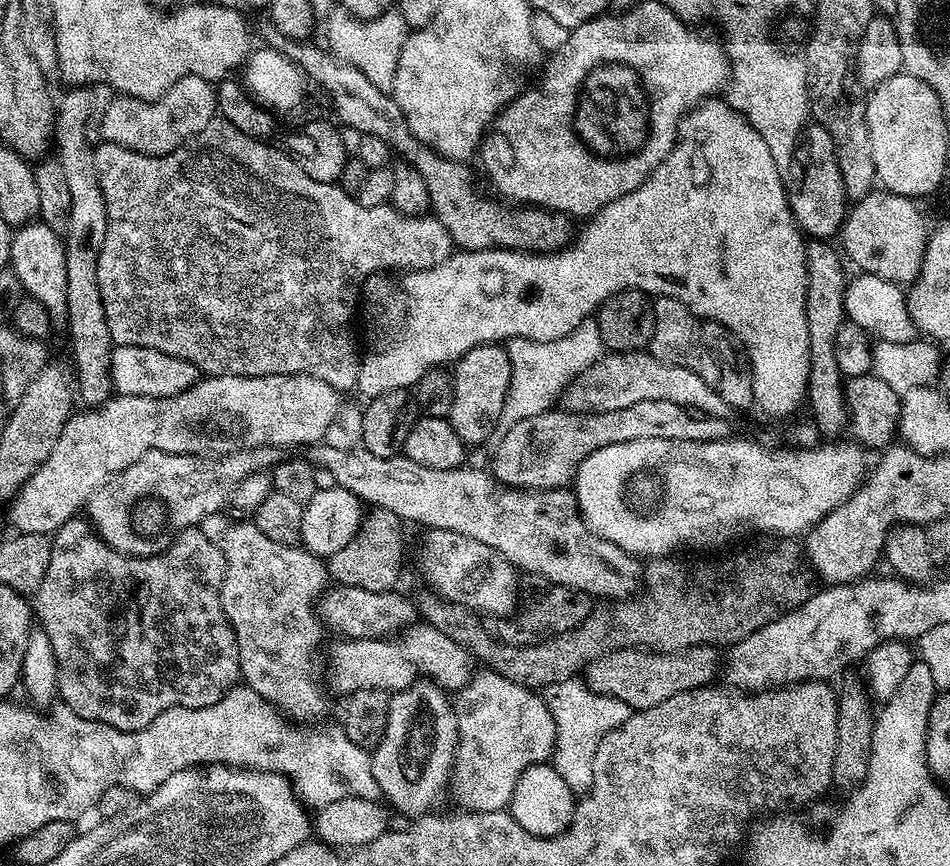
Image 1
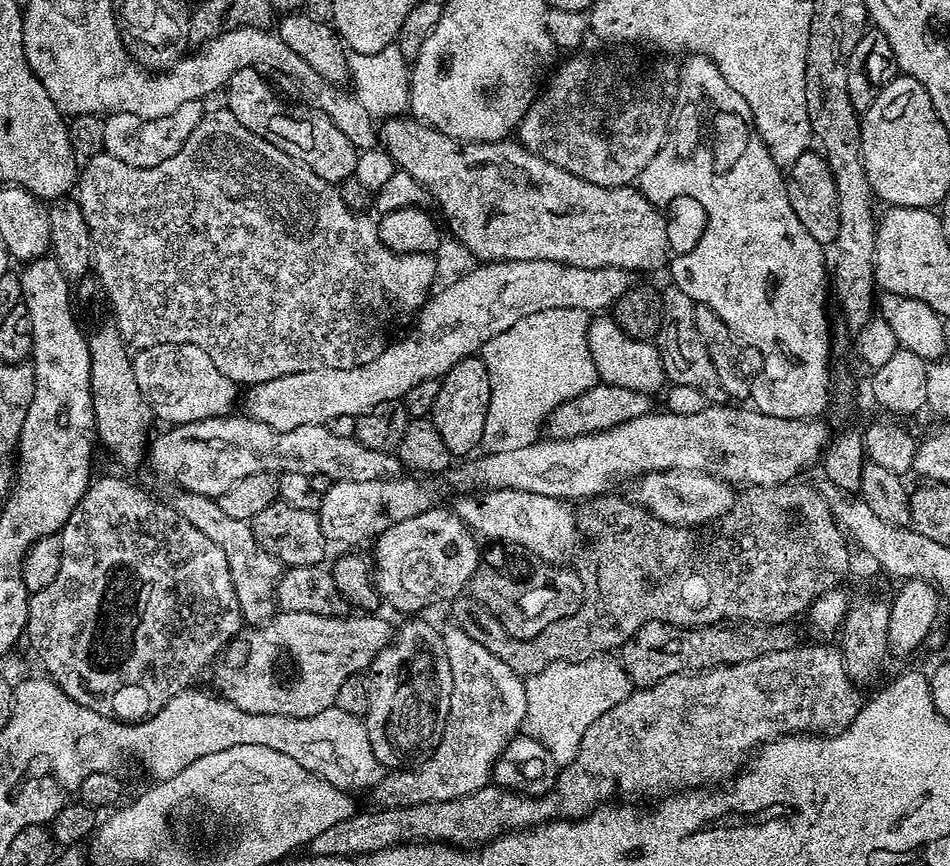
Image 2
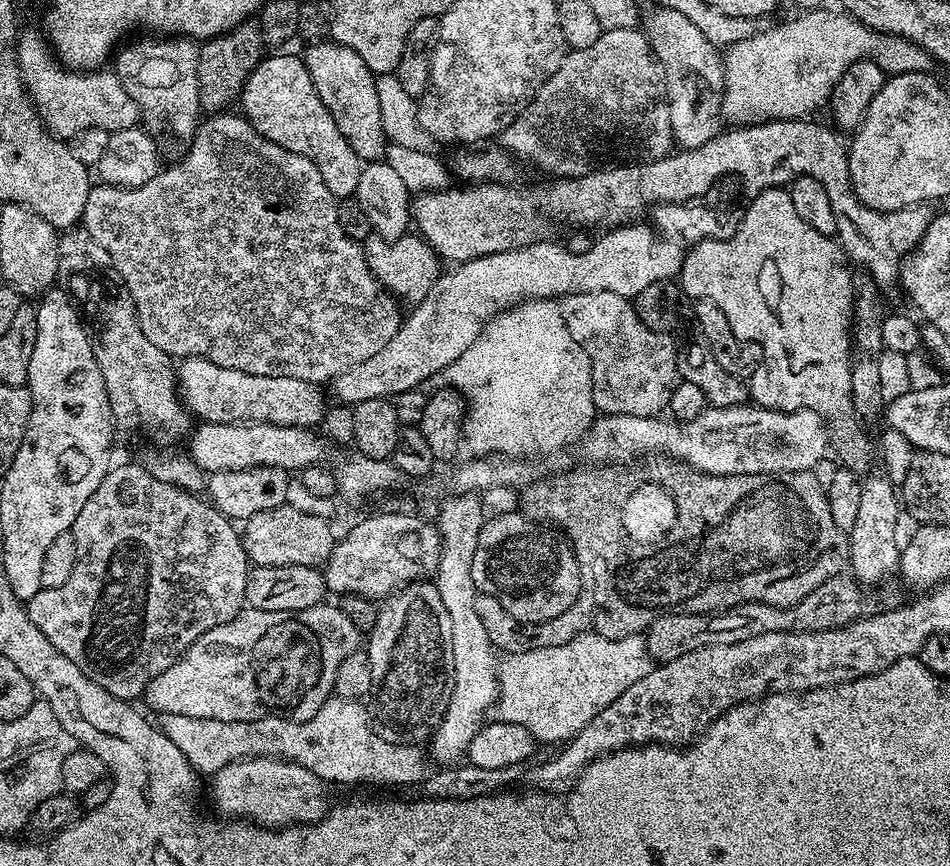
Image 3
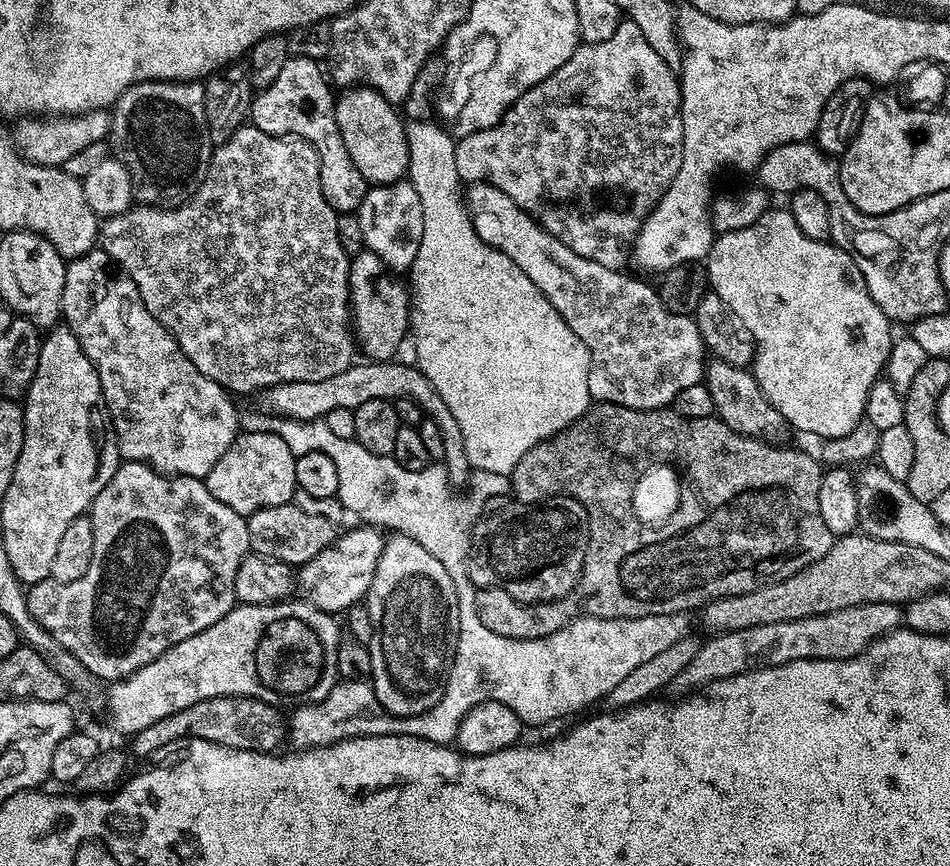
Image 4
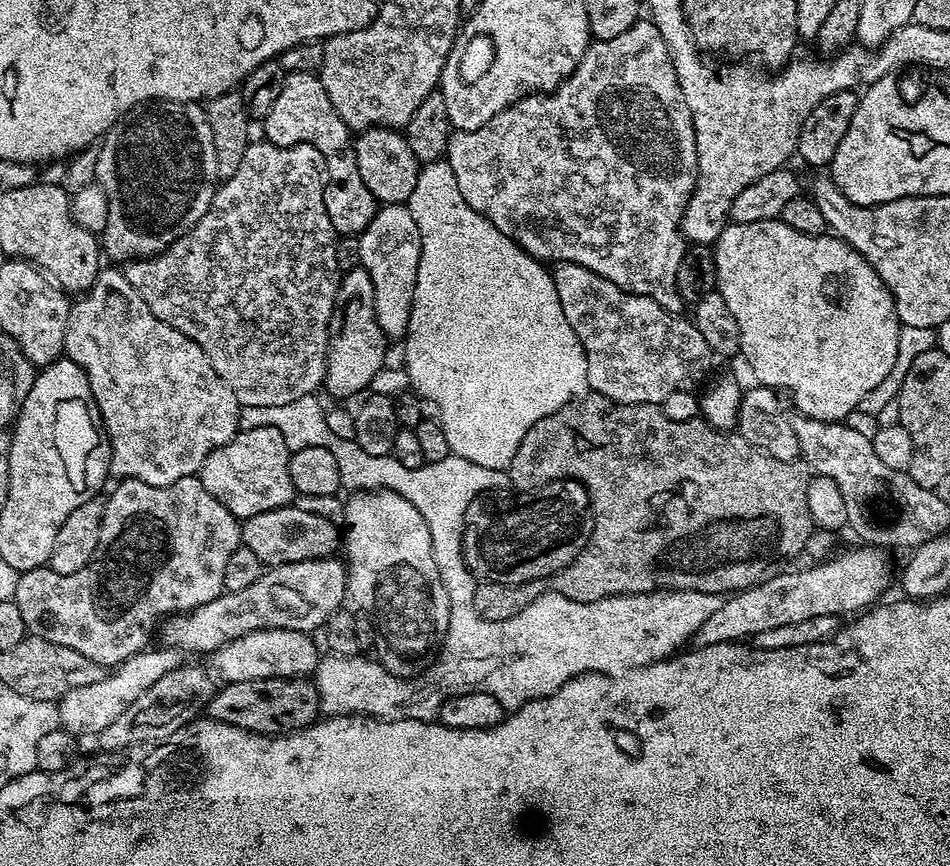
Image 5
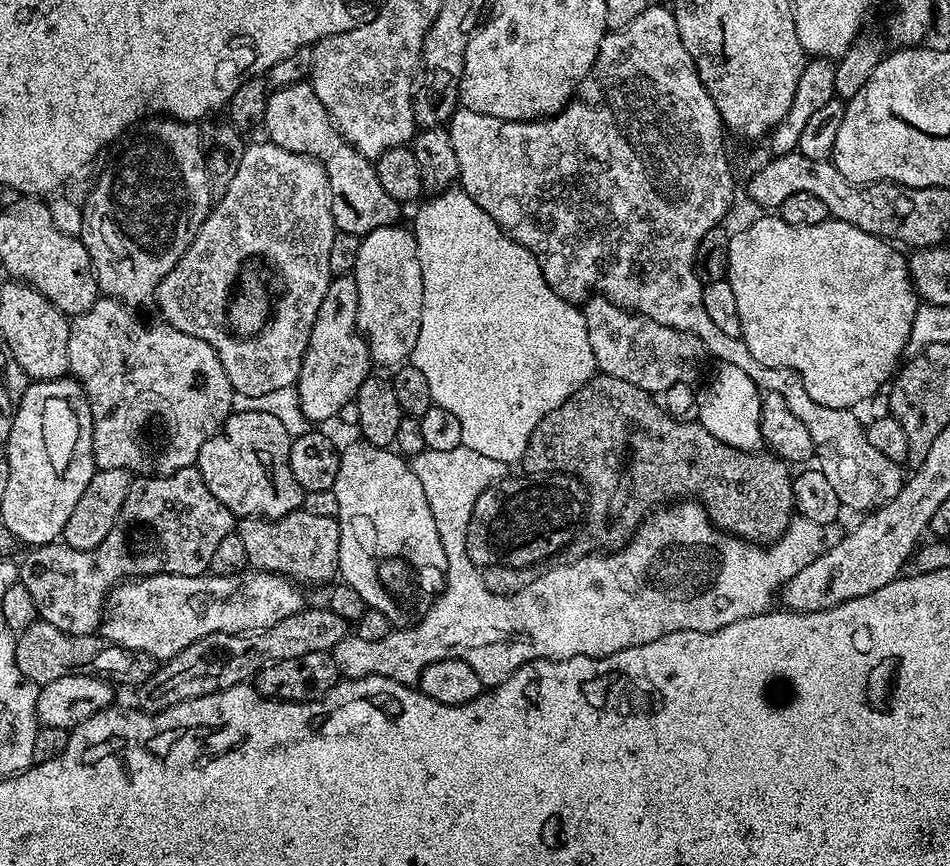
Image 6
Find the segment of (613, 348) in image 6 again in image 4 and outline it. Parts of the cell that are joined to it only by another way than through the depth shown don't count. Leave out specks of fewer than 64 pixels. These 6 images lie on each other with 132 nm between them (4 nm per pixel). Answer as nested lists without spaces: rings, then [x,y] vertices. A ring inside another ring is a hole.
[[[468,184],[464,192],[464,205],[472,219],[474,230],[482,242],[494,246],[546,294],[546,298],[562,314],[566,326],[586,342],[590,350],[590,394],[595,403],[626,406],[628,409],[658,409],[669,407],[686,386],[701,383],[706,367],[706,349],[698,334],[692,316],[674,314],[662,306],[662,298],[655,287],[636,276],[627,276],[624,270],[607,268],[590,258],[582,258],[570,250],[554,234],[550,234],[529,213],[502,194],[498,186]]]

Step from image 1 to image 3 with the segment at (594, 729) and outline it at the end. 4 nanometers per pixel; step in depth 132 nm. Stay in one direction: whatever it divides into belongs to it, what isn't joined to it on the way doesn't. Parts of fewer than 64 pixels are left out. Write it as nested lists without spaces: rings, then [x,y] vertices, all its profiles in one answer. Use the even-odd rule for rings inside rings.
[[[584,632],[562,646],[550,646],[534,652],[510,652],[498,664],[500,695],[494,705],[494,712],[502,722],[526,726],[537,742],[544,743],[545,740],[548,744],[559,745],[577,736],[582,726],[594,718],[594,714],[606,710],[614,698],[626,694],[626,690],[630,690],[638,678],[646,678],[653,667],[654,661],[648,653],[645,637],[640,634],[611,640],[602,638],[596,632]]]

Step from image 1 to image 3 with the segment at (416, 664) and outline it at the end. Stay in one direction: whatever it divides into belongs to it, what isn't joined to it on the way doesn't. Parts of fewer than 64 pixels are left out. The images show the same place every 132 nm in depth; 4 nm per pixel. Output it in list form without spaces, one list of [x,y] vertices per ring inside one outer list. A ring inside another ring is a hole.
[[[325,602],[314,606],[310,610],[294,610],[293,612],[279,612],[278,610],[254,610],[245,607],[230,622],[222,622],[222,626],[214,626],[214,630],[206,630],[198,642],[190,645],[184,653],[177,658],[158,678],[150,682],[142,697],[154,711],[164,716],[185,716],[186,718],[210,718],[218,722],[250,722],[261,720],[267,716],[281,716],[287,720],[312,720],[314,714],[333,695],[332,687],[338,678],[338,666],[342,666],[342,658],[346,658],[351,652],[357,651],[362,644],[362,633],[356,629],[354,622],[346,618],[346,614],[335,603]]]

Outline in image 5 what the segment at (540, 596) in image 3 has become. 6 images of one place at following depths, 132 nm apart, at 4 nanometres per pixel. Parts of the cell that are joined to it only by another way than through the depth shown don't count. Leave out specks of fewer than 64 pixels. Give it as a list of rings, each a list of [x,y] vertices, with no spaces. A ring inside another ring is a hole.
[[[561,480],[545,484],[539,490],[518,492],[497,490],[481,492],[470,502],[464,519],[464,561],[477,581],[525,584],[535,580],[548,580],[555,572],[571,569],[580,557],[592,533],[592,503],[588,490],[576,480]]]

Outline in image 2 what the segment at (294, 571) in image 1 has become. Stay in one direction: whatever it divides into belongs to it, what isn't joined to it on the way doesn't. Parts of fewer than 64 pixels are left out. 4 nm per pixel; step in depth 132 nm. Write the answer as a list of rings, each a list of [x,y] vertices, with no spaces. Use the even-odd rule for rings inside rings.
[[[183,490],[175,493],[177,496],[170,500],[173,508],[190,526],[202,530],[210,542],[222,546],[226,554],[226,562],[230,566],[230,578],[234,582],[234,594],[238,594],[238,606],[240,615],[249,625],[264,624],[276,615],[278,605],[276,602],[276,584],[280,580],[282,566],[274,558],[274,554],[268,554],[258,544],[258,538],[254,538],[254,530],[247,520],[229,518],[220,505],[219,499],[194,494]]]

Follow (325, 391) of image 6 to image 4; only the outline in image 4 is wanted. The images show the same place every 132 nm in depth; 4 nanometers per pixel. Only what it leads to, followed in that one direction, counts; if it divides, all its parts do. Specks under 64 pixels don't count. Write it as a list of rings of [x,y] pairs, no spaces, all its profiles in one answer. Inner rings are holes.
[[[367,250],[355,253],[348,261],[348,299],[350,301],[350,316],[354,321],[354,332],[358,337],[358,348],[361,353],[364,352],[369,361],[378,360],[391,361],[392,356],[400,348],[400,343],[405,343],[406,337],[410,332],[408,323],[408,314],[410,311],[410,292],[406,287],[405,281],[397,278],[389,269],[384,267],[382,258],[378,254]]]

